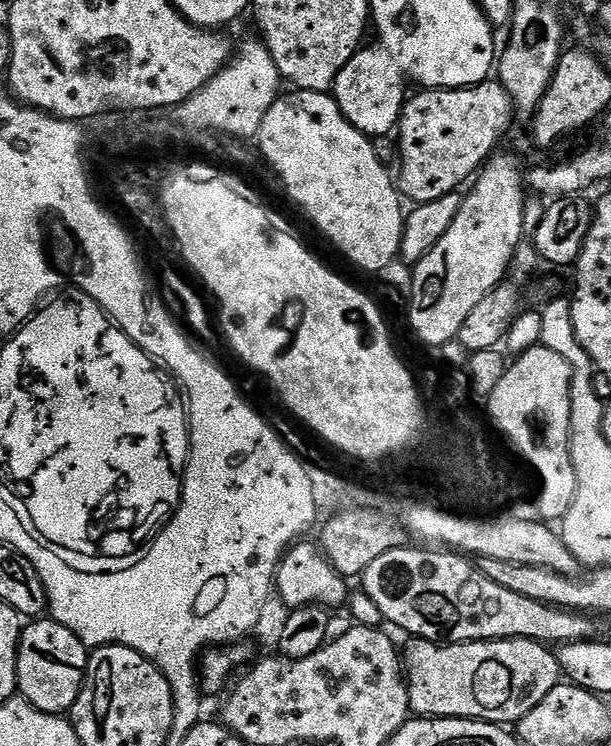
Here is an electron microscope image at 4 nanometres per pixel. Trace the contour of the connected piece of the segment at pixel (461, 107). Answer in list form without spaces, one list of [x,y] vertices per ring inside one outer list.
[[[489,78],[482,81],[481,84],[471,84],[469,88],[442,88],[439,90],[420,90],[417,96],[407,101],[404,105],[403,112],[400,113],[400,123],[398,125],[398,133],[400,132],[400,176],[398,172],[398,187],[405,197],[412,199],[413,205],[425,204],[426,202],[434,202],[434,198],[442,198],[446,194],[457,191],[461,186],[467,185],[484,167],[489,156],[497,151],[500,139],[508,132],[508,127],[512,124],[512,112],[514,116],[514,105],[510,94],[500,85],[499,79]]]

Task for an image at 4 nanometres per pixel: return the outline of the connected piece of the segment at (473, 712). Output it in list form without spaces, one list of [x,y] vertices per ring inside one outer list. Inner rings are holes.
[[[419,638],[411,641],[412,645],[402,656],[402,663],[408,682],[408,707],[417,717],[420,718],[459,718],[461,720],[486,720],[490,724],[499,724],[501,726],[516,726],[550,690],[554,690],[556,684],[561,683],[562,673],[560,670],[559,655],[549,645],[539,644],[537,640],[527,638],[517,638],[515,640],[470,640],[467,644],[442,644],[434,640],[422,640]]]

